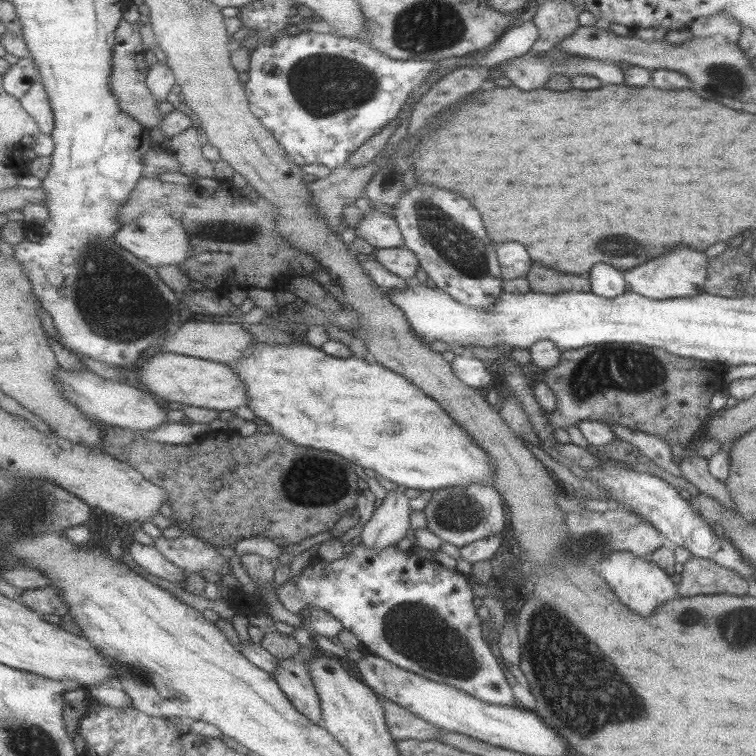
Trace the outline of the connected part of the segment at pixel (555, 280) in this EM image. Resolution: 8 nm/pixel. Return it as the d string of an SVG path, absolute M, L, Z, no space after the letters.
M535 264L531 274L529 274L533 291L542 293L567 292L567 290L575 290L575 292L590 291L590 283L587 276L571 276L571 274L563 274L559 270L551 270L547 266Z

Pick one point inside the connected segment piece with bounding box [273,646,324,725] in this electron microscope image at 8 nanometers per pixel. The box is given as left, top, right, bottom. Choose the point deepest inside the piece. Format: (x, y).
(293, 676)

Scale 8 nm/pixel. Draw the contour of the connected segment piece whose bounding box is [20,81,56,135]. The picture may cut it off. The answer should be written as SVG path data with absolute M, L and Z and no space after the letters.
M43 81L37 82L20 101L27 112L38 122L41 132L53 134L56 116Z

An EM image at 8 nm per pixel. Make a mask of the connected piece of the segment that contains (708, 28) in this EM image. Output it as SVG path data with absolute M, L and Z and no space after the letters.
M719 12L711 17L695 19L689 30L692 38L721 37L727 43L737 43L741 28L741 25L729 15L725 15L725 12Z

